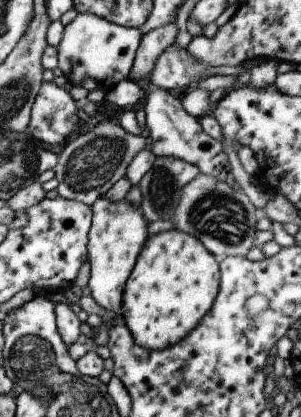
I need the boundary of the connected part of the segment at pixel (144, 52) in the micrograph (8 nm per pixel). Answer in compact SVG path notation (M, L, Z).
M167 24L154 27L140 37L128 79L132 77L136 82L149 75L156 63L156 57L164 51L164 47L168 47L172 41L175 41L176 35L178 35L178 29L175 25Z

